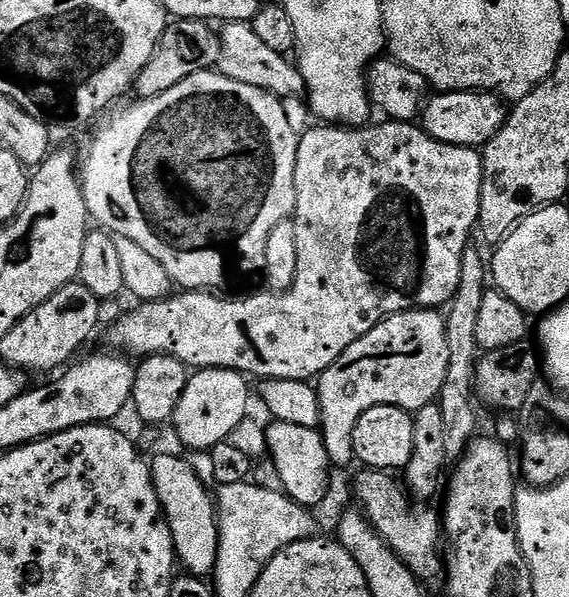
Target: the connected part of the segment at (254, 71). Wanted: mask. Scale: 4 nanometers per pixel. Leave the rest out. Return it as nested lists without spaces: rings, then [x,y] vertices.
[[[227,22],[220,27],[216,69],[231,80],[239,80],[239,84],[251,84],[251,88],[259,88],[276,98],[302,97],[305,94],[305,81],[300,70],[286,55],[263,44],[248,22]]]

